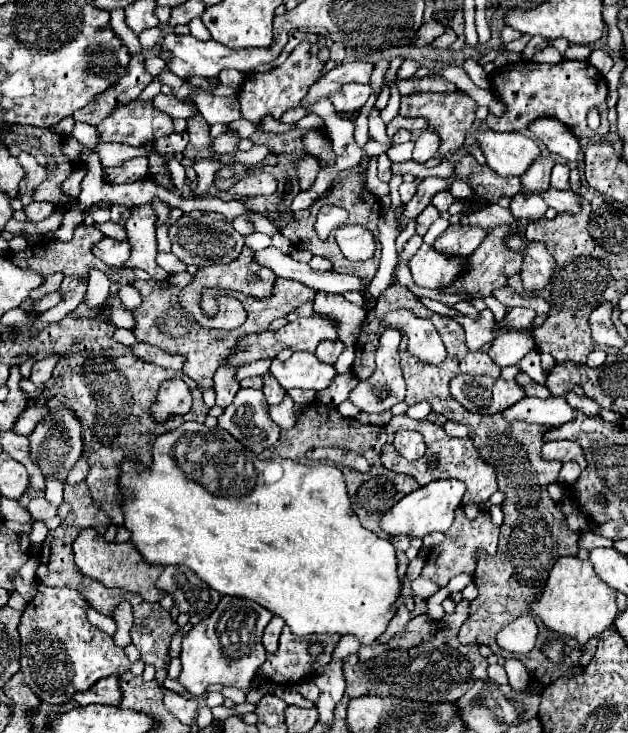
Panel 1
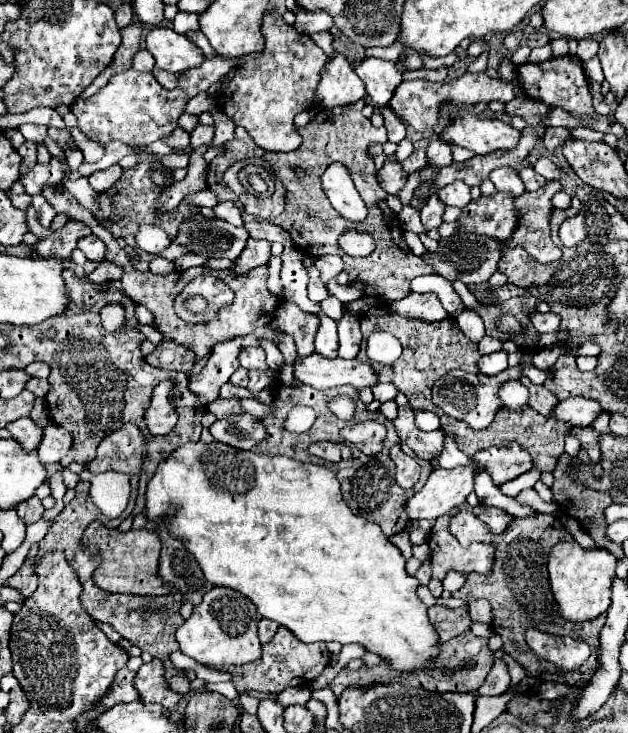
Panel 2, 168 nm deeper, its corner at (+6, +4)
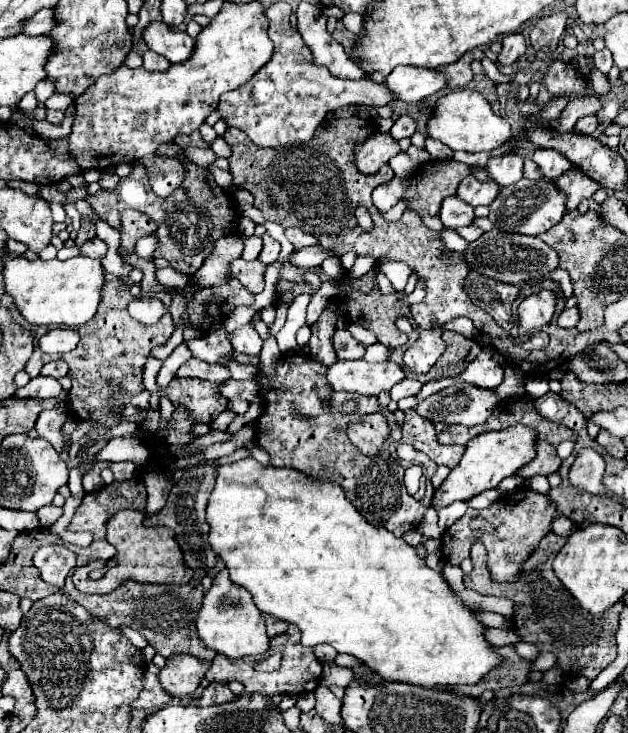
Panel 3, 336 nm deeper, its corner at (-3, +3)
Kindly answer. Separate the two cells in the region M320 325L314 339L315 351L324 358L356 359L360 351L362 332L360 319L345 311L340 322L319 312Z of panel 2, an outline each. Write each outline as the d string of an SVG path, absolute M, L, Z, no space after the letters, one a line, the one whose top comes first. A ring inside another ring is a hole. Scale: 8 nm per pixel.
M323 311L319 312L318 315L320 325L314 339L315 351L323 355L324 358L338 357L338 323L326 316Z
M345 311L338 323L339 349L338 357L356 359L360 351L362 332L360 319L353 313Z

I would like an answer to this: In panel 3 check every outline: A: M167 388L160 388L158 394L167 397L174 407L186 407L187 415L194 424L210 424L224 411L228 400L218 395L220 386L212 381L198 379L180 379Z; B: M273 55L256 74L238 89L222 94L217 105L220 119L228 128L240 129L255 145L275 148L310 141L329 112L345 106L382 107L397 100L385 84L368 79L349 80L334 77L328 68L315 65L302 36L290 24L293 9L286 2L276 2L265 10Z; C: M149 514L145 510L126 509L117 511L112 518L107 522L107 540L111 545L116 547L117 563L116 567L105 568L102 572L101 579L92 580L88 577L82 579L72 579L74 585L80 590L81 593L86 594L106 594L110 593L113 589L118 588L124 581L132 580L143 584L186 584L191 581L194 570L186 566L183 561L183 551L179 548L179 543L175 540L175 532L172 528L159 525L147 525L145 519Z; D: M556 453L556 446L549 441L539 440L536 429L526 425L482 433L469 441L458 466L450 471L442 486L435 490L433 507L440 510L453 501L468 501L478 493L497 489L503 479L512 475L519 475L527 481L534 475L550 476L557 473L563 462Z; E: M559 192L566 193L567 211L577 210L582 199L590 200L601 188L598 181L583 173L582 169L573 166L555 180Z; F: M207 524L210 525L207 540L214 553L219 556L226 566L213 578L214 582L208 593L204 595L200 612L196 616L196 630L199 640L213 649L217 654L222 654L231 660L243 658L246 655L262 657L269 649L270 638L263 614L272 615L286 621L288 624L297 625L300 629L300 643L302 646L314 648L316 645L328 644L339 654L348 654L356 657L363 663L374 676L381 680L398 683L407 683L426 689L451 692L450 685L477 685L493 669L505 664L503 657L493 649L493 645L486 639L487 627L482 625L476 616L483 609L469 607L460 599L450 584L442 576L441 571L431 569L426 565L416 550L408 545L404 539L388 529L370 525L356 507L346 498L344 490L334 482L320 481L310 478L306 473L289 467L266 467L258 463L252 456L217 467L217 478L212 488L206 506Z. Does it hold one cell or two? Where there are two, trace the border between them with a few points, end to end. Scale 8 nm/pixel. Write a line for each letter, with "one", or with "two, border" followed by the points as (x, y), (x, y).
A: one
B: one
C: one
D: two, border (538, 439), (535, 445), (535, 456), (517, 474)
E: one
F: two, border (225, 567), (229, 577), (249, 593), (253, 603), (263, 613)

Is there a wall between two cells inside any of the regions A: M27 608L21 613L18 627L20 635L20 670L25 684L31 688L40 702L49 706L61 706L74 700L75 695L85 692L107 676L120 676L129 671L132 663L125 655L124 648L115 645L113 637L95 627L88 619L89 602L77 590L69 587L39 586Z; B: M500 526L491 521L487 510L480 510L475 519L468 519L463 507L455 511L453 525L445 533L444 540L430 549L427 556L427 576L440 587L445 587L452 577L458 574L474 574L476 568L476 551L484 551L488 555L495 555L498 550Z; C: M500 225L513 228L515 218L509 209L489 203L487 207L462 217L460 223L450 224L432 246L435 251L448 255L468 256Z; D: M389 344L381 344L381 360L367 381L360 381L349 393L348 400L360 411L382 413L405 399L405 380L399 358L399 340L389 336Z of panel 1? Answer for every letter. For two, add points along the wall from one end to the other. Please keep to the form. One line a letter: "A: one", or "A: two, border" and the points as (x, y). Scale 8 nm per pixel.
A: one
B: one
C: two, border (460, 223), (474, 226), (480, 225), (487, 233)
D: one

